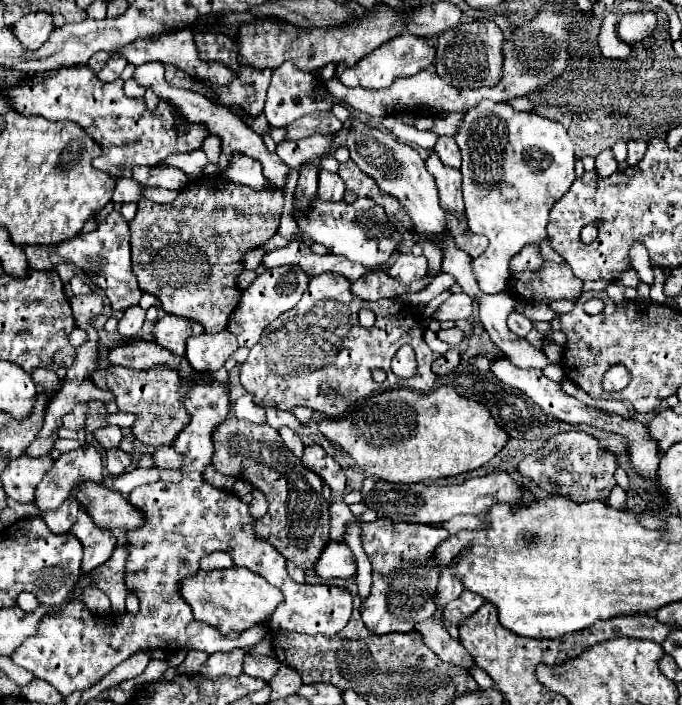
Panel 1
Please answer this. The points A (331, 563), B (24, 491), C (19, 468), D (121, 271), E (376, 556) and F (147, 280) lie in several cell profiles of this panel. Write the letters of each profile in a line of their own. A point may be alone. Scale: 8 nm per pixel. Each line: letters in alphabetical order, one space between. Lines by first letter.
A
B C
D
E
F

